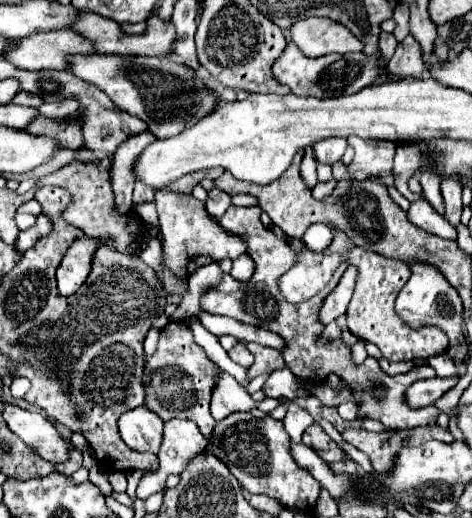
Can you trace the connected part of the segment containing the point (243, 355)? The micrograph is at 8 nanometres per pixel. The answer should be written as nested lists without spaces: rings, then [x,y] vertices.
[[[238,341],[238,343],[228,351],[228,355],[235,363],[239,363],[239,365],[246,369],[250,367],[254,361],[254,357],[246,348],[244,341]]]

